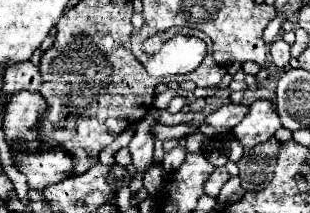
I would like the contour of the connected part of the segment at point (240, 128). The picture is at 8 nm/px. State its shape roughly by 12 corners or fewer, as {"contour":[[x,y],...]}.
{"contour":[[254,101],[232,129],[242,147],[274,137],[282,125],[270,101]]}

